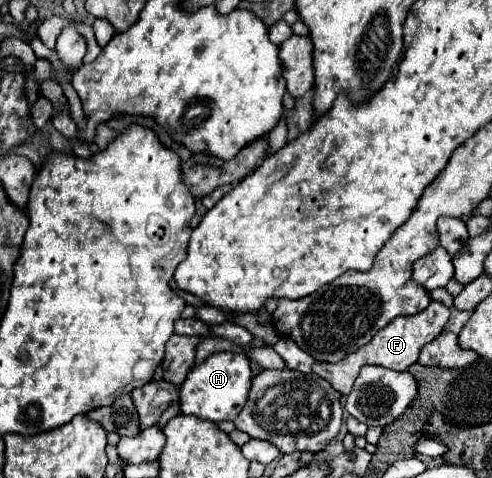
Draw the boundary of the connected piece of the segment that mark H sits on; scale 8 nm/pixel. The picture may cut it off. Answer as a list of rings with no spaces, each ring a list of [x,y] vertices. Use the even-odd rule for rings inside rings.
[[[233,351],[213,353],[209,359],[205,359],[205,363],[193,367],[187,379],[183,381],[181,393],[179,393],[181,413],[197,415],[213,423],[223,421],[223,419],[233,421],[247,401],[251,379],[253,379],[253,371],[251,371],[251,361],[247,359],[247,355],[233,353]]]

